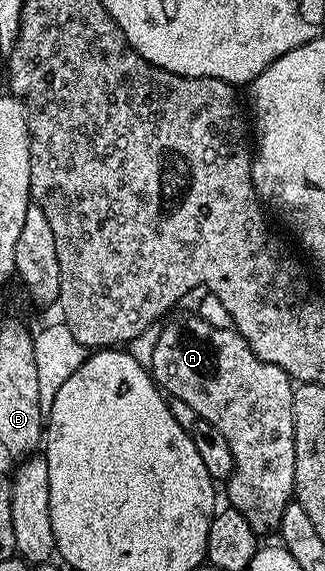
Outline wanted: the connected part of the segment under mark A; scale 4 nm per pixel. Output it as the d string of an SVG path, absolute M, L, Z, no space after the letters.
M180 314L177 320L171 320L172 319L169 319L167 323L160 328L160 333L156 339L154 358L150 365L152 379L156 381L157 385L159 385L169 397L181 399L183 402L186 402L186 405L194 410L194 414L199 416L199 419L210 422L210 426L214 426L218 429L226 438L226 442L230 442L230 454L234 454L234 470L232 471L232 477L226 482L226 488L228 488L227 503L234 510L238 510L238 514L242 514L242 518L246 518L246 522L250 522L250 526L258 534L264 534L264 532L275 533L282 522L282 514L286 514L286 506L293 503L296 490L296 483L294 482L293 381L278 366L274 366L270 362L262 362L262 358L258 358L258 354L254 354L254 350L250 350L248 343L240 337L235 328L231 326L219 328L218 325L211 324L208 320L203 320L200 314Z

